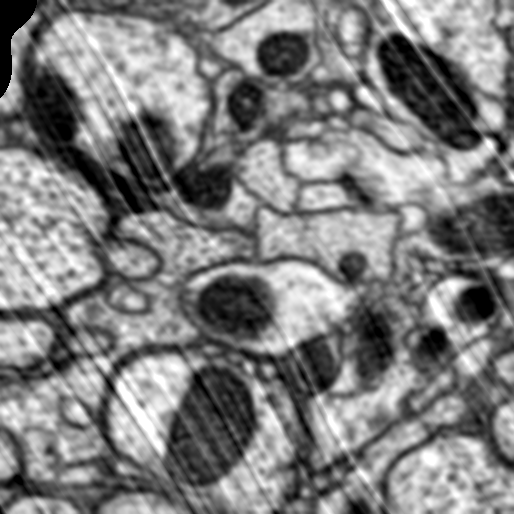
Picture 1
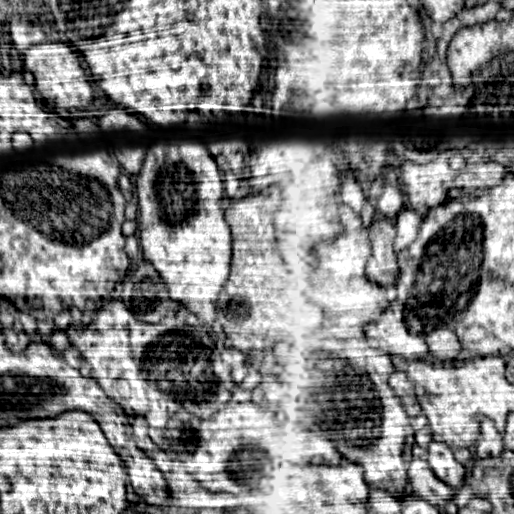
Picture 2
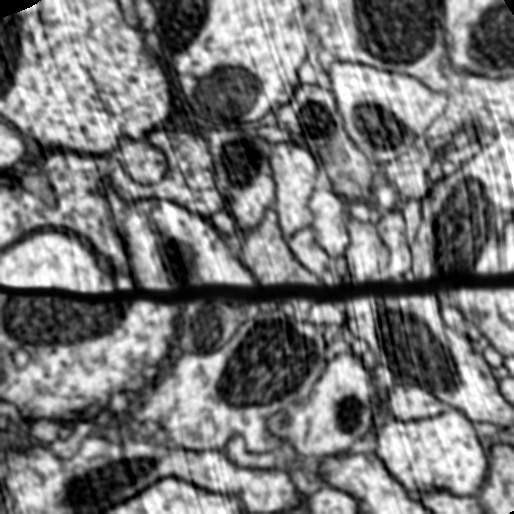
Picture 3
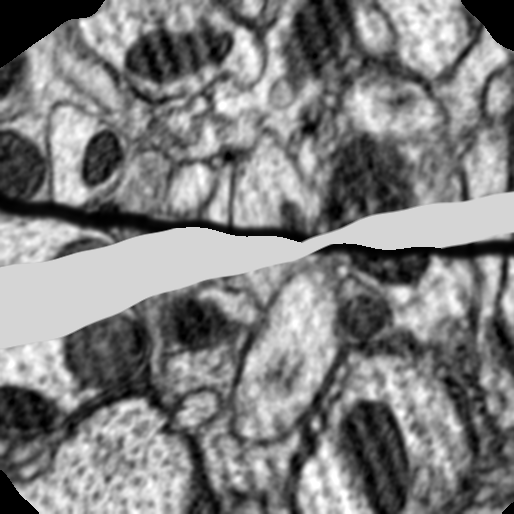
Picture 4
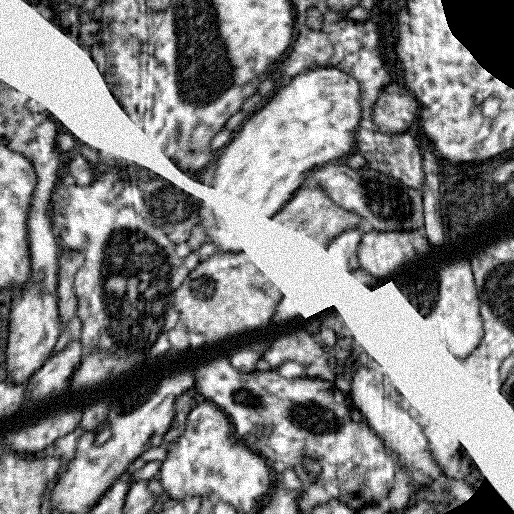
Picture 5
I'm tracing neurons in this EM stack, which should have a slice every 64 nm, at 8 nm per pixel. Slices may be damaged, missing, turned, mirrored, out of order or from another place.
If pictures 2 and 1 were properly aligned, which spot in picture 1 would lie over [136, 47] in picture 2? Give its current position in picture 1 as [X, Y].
[15, 267]

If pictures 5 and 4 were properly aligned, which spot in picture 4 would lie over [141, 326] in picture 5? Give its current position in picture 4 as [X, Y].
[357, 164]

